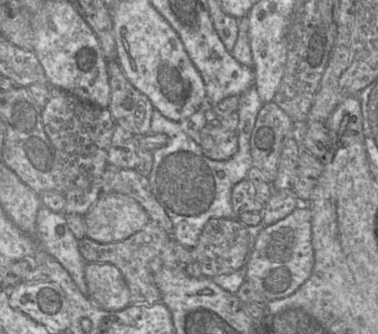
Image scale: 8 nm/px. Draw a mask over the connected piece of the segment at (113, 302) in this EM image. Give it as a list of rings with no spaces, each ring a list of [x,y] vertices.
[[[86,263],[89,298],[107,311],[120,311],[131,304],[129,288],[119,269],[109,263]]]

